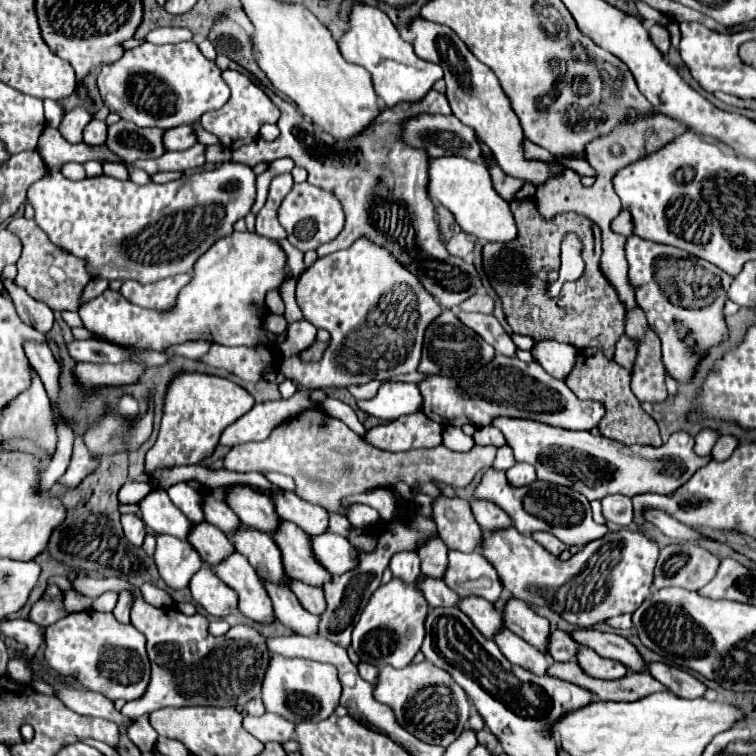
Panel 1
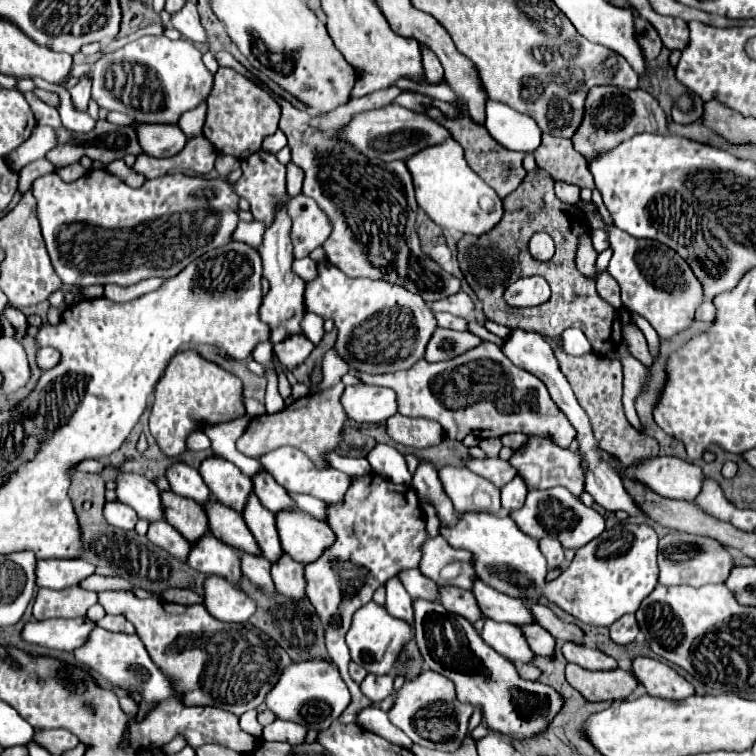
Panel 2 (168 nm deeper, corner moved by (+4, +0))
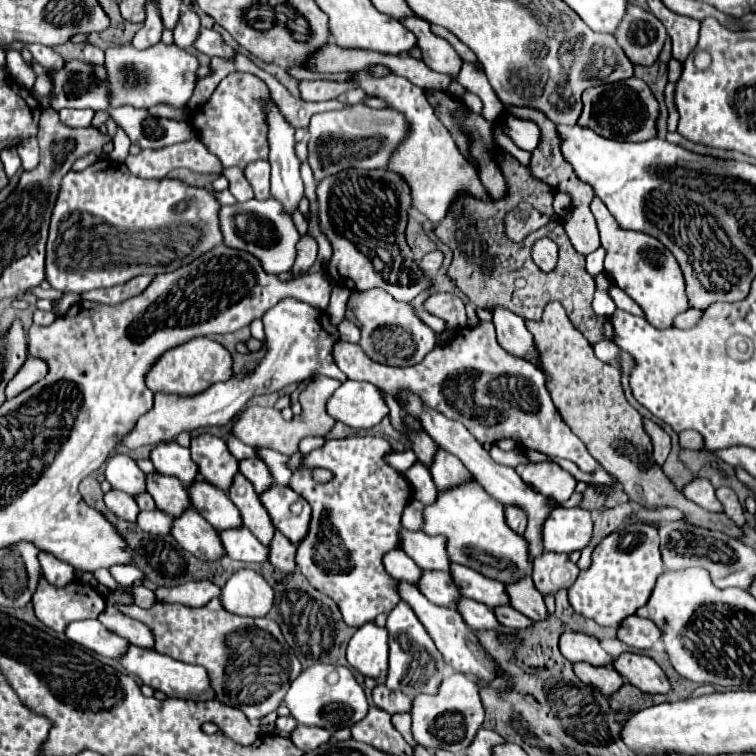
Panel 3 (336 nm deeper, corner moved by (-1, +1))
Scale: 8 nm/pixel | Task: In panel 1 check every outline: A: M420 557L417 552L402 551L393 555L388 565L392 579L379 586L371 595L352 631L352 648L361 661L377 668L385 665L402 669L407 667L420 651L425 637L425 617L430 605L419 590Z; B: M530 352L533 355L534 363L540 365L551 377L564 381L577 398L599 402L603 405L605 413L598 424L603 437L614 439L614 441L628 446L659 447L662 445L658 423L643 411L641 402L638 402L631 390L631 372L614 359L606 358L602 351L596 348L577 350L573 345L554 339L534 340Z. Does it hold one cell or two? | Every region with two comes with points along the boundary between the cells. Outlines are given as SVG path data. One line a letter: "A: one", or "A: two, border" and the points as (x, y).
A: two, border (392, 578), (397, 577), (407, 583), (414, 579), (418, 580)
B: two, border (578, 350), (575, 362), (564, 380)

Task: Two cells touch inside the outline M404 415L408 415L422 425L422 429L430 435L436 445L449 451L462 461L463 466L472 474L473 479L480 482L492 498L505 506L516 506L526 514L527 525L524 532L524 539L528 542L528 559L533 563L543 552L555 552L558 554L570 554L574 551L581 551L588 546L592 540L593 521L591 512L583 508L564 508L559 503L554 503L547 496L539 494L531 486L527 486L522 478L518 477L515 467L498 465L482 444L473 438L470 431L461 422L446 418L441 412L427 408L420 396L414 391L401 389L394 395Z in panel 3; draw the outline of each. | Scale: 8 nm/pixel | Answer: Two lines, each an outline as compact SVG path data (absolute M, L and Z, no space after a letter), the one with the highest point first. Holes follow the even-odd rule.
M401 389L394 397L402 408L403 414L417 420L419 424L422 425L422 429L436 442L436 445L449 451L450 454L457 456L458 459L462 461L463 466L472 474L473 479L480 482L484 490L486 490L492 498L498 500L498 502L501 502L501 504L505 506L516 506L523 511L523 514L526 514L527 525L524 532L524 539L526 539L529 546L528 559L533 563L533 558L537 558L537 556L545 552L542 530L543 527L545 527L545 520L549 518L550 513L553 513L555 507L553 500L548 499L548 497L543 496L543 494L539 494L539 492L533 490L531 486L527 486L522 478L518 477L518 474L515 472L515 467L498 465L494 462L489 452L484 449L482 444L479 444L479 442L473 438L466 426L462 425L461 422L446 418L441 412L427 408L427 406L423 404L420 396L414 391Z
M555 503L553 513L545 520L542 540L545 552L570 554L581 551L592 540L591 512L583 508L564 508Z

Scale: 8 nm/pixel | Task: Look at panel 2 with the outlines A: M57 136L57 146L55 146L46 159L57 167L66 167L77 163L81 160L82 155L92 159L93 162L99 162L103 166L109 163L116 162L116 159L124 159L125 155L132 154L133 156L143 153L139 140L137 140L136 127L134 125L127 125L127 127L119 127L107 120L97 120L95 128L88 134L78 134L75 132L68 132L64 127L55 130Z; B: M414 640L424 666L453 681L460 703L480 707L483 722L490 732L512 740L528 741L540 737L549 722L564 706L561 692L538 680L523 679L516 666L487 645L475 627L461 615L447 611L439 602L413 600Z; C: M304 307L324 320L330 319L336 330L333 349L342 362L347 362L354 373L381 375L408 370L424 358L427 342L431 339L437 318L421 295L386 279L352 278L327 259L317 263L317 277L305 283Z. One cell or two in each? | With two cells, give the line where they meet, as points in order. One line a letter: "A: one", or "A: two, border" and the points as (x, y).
A: one
B: one
C: one

